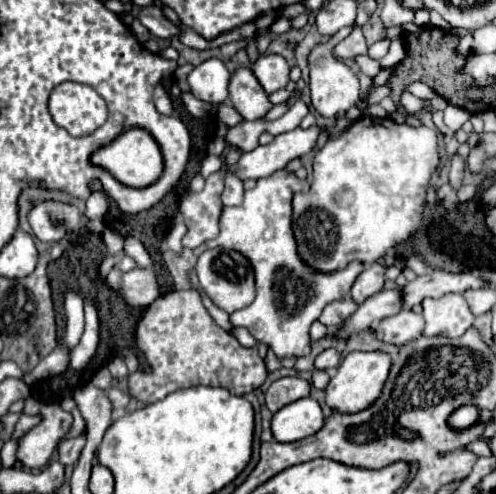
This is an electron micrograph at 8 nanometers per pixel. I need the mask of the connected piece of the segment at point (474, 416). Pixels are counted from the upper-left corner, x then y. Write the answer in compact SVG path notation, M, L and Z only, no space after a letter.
M461 406L448 419L449 426L454 430L464 430L479 422L479 410L475 406Z

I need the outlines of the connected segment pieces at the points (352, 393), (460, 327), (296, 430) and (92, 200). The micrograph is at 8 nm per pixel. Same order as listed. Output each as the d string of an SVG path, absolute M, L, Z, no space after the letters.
M349 352L345 360L339 364L335 378L331 378L327 386L327 404L339 412L357 412L371 406L379 394L381 386L389 374L391 356L385 352Z
M447 294L437 300L425 298L423 316L425 336L457 338L475 322L475 316L461 294Z
M307 396L281 408L271 420L271 430L277 442L297 442L317 434L323 424L325 416L319 402Z
M93 192L87 200L87 210L85 210L85 216L87 218L103 218L105 212L109 208L109 198L105 196L105 192Z

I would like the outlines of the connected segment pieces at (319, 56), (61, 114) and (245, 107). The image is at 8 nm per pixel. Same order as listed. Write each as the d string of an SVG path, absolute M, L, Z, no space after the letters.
M319 44L311 50L309 54L309 68L311 68L311 78L309 78L309 88L311 88L311 104L313 108L325 116L325 118L333 118L339 112L347 112L351 106L357 104L357 100L361 98L359 92L359 80L357 76L351 72L349 66L345 66L341 60L333 58L329 50L325 50L325 44Z
M63 82L51 90L49 114L59 128L81 138L107 122L107 104L91 86Z
M241 66L231 76L229 100L231 100L233 108L245 120L259 120L273 108L273 104L269 102L269 94L265 94L265 90L261 90L261 84L257 82L257 78L245 66Z

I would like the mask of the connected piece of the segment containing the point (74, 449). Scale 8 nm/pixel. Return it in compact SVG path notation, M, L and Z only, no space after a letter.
M79 436L79 438L65 438L57 450L57 456L59 456L59 462L63 466L69 466L69 464L75 464L79 460L79 454L85 446L85 436Z

